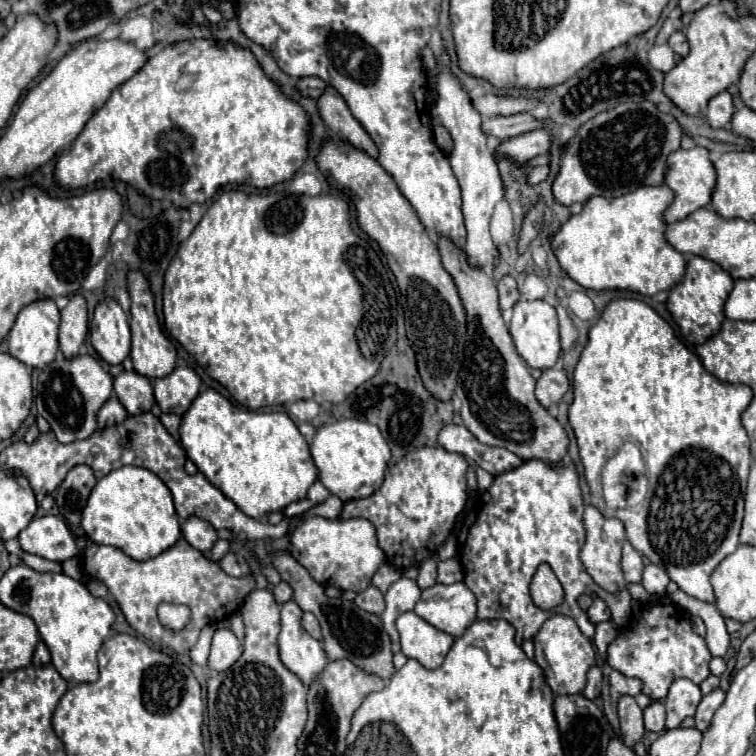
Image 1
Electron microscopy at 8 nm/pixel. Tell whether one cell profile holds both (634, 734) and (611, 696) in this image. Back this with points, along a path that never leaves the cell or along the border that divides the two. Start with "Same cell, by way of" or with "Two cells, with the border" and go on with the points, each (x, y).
Two cells, with the border (622, 738), (617, 713), (617, 705), (619, 699), (623, 697), (623, 695), (630, 695), (631, 697), (635, 698)

